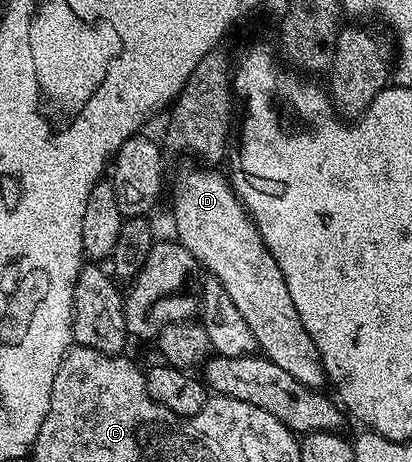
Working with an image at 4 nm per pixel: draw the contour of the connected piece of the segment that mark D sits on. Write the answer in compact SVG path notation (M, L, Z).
M215 168L203 169L207 170L191 172L181 180L175 200L174 237L198 260L200 267L210 277L224 286L230 299L237 304L238 311L245 316L262 357L273 360L273 364L278 364L284 372L289 372L293 380L319 390L327 382L327 373L317 352L317 344L313 344L313 336L305 332L301 316L297 316L293 296L289 296L289 288L285 284L285 276L281 276L281 268L277 268L277 260L273 260L273 256L267 251L267 246L261 240L261 232L256 228L247 209L243 207L243 202L236 196L235 187L231 185L228 175L218 174L215 171L218 169Z

